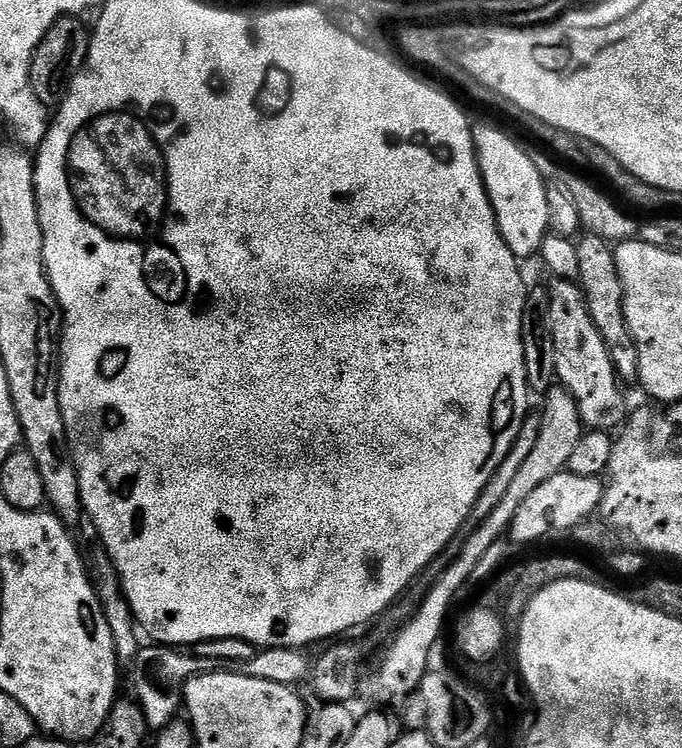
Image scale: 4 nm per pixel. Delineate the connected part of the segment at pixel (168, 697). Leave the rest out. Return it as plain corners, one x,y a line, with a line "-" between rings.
148,646
141,647
139,654
136,655
135,660
130,665
130,671
132,671
132,688
136,691
134,695
134,703
137,708
140,709
140,714
145,725
148,724
155,730
163,730
172,723
173,720
177,719
178,713
182,708
182,693
184,691
185,684
192,679
197,673
203,674
205,672
217,671
218,664
214,660
201,660
197,659
195,655
189,654
187,651
177,650
172,646

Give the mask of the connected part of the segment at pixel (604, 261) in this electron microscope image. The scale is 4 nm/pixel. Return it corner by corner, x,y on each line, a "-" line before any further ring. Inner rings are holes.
588,234
584,241
576,244
578,250
578,270
580,289
584,292
586,306
590,310
590,318
594,318
594,326
598,326
598,334
602,334
602,342
610,350
610,362
614,362
614,370
625,385
635,385
640,379
638,370
638,350
630,330
626,326
624,299
620,293
620,279
613,245
607,240

